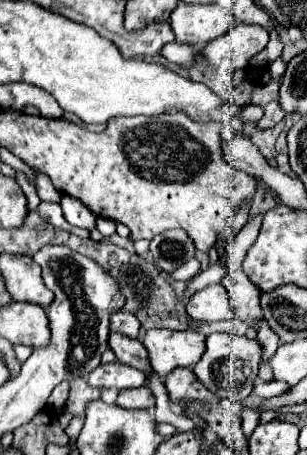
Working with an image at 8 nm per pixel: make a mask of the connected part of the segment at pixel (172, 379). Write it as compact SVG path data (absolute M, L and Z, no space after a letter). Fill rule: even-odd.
M178 367L174 369L166 381L164 381L166 389L168 389L168 395L170 395L170 401L174 405L178 405L182 411L184 411L184 401L186 399L198 399L198 401L218 401L216 395L212 395L209 389L206 389L202 383L196 383L194 375L190 369L184 369L184 367Z

